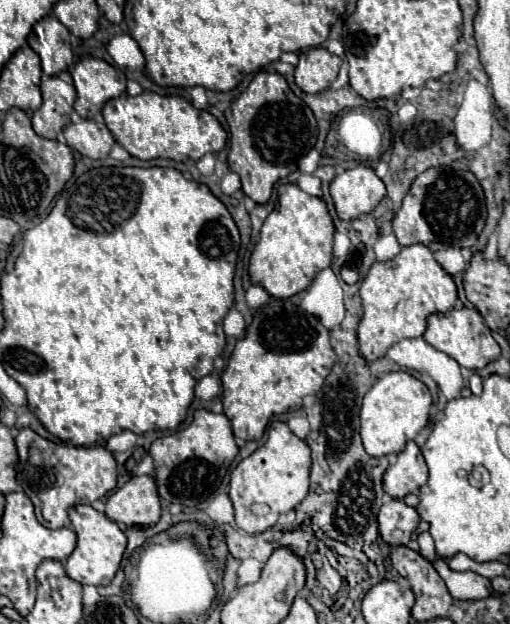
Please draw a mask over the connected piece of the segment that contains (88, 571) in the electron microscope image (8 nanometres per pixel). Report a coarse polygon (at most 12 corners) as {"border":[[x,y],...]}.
{"border":[[91,505],[69,517],[77,547],[65,563],[81,585],[109,585],[125,533]]}

